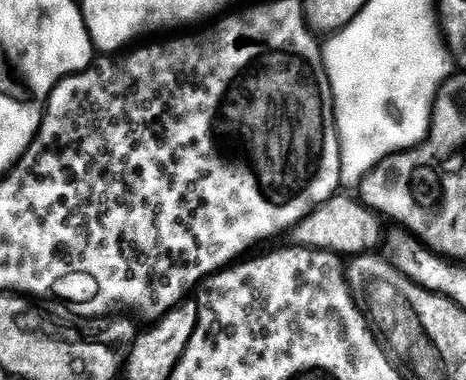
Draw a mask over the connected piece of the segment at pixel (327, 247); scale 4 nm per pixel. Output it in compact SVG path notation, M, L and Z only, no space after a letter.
M336 195L327 200L324 205L317 206L308 217L301 219L289 230L290 244L301 249L318 249L322 253L338 253L350 259L356 255L378 250L379 240L383 237L382 224L384 225L384 222L379 214L374 209L367 208L362 201L351 195Z

